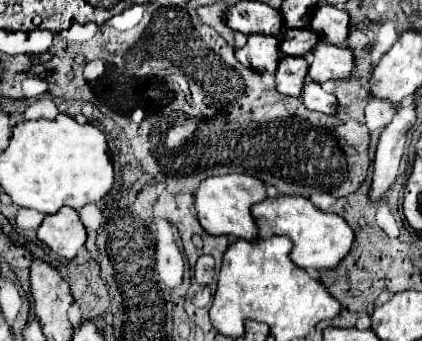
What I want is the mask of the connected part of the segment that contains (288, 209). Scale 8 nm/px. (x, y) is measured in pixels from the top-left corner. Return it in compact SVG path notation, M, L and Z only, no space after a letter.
M278 195L266 197L252 207L252 215L260 237L286 235L292 241L290 259L302 269L332 269L352 247L352 229L348 223L334 213L324 213L312 205L310 199L300 195Z

